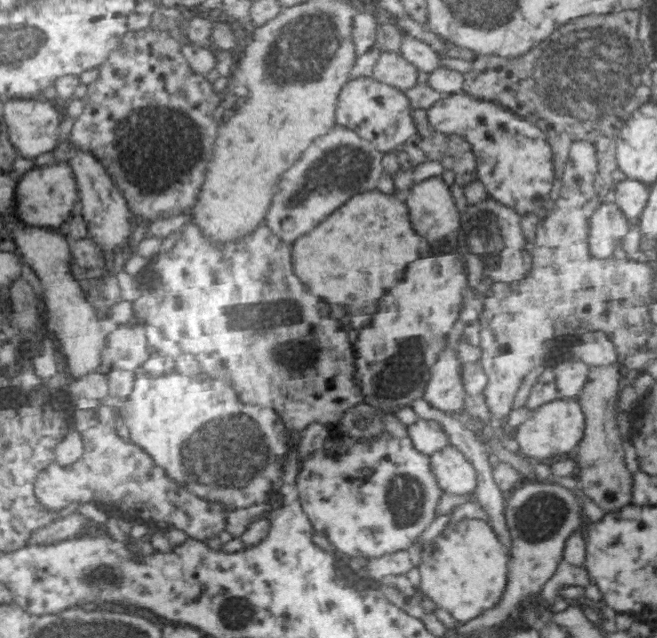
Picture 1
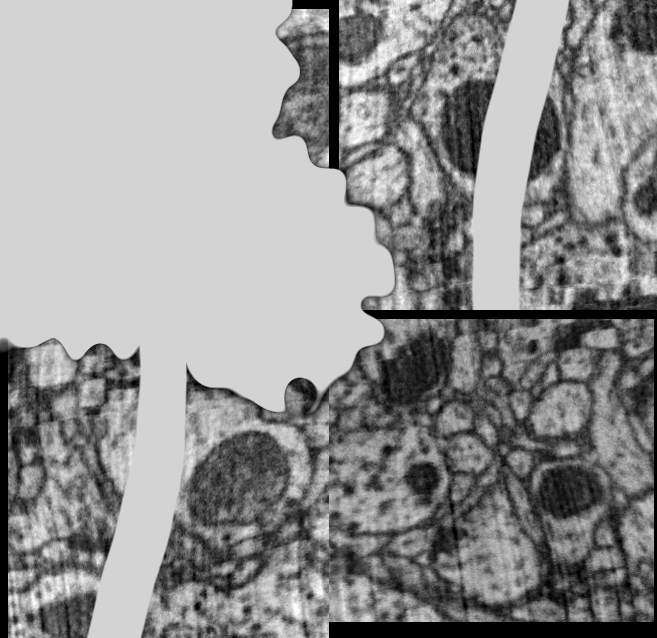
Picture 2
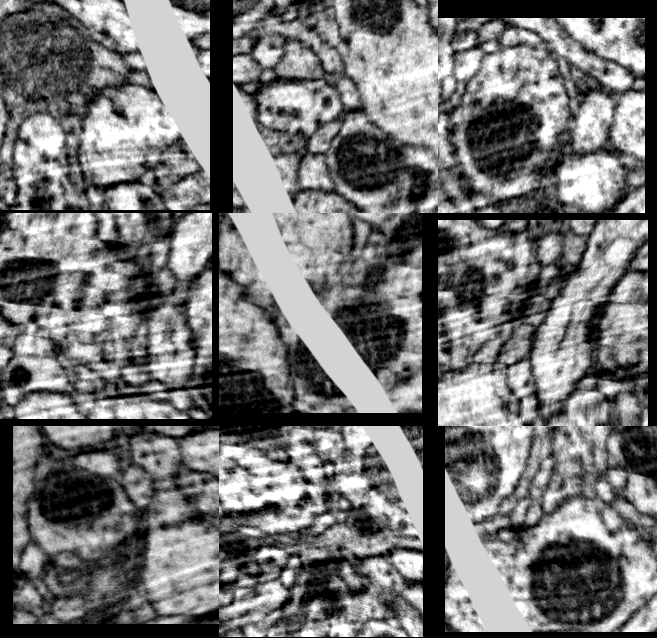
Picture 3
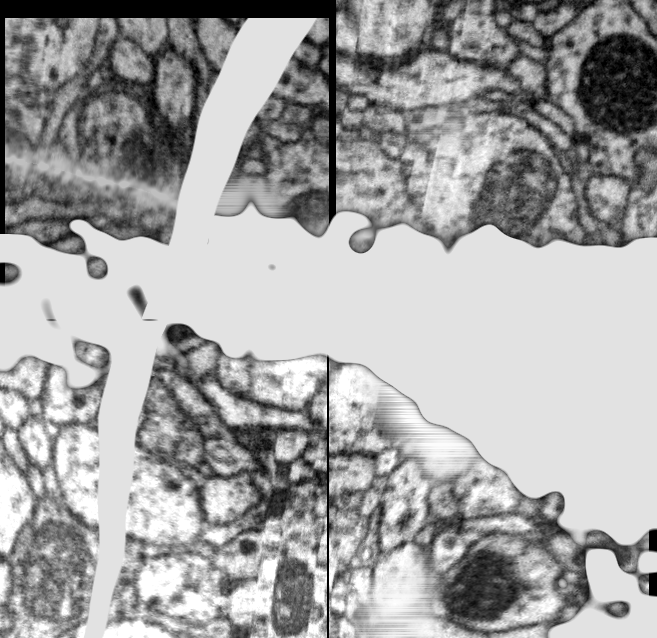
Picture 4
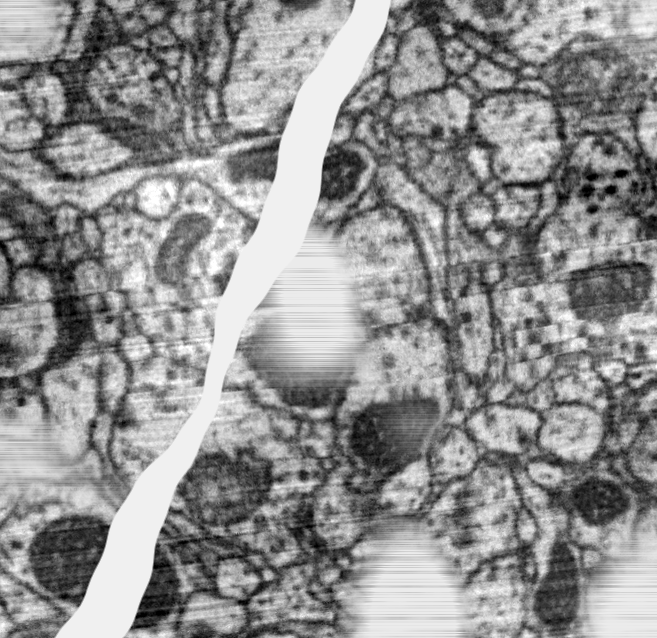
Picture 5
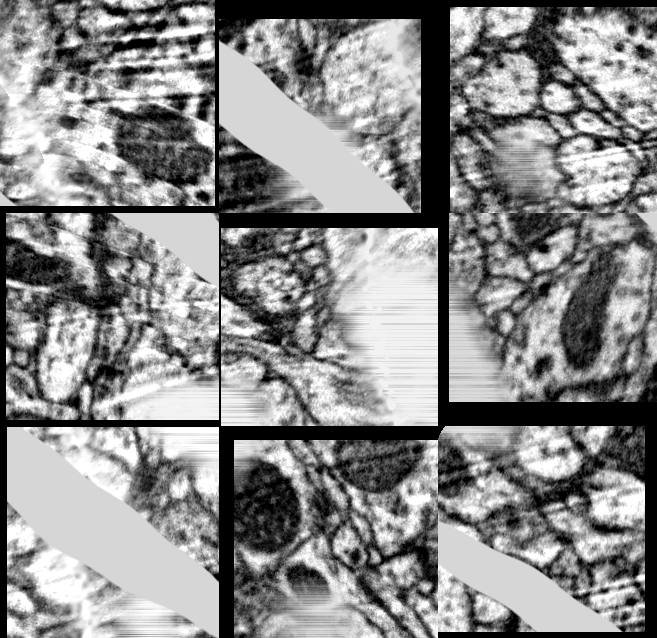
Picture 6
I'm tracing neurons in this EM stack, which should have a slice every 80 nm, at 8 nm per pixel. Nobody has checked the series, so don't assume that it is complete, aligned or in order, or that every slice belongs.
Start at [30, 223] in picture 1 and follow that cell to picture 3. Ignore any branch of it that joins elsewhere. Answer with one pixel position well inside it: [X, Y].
[596, 184]

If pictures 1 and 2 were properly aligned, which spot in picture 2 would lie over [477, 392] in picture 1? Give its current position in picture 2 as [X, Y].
[491, 377]

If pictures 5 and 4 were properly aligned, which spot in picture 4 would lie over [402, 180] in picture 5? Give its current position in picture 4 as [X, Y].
[188, 378]

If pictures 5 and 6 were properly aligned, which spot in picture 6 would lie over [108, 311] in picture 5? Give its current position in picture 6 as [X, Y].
[128, 272]

